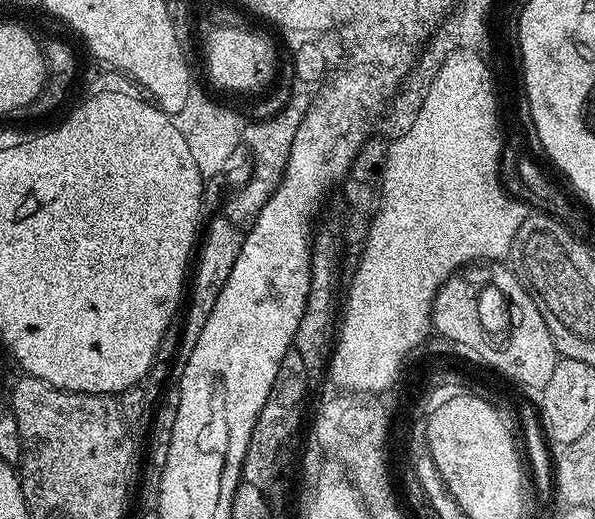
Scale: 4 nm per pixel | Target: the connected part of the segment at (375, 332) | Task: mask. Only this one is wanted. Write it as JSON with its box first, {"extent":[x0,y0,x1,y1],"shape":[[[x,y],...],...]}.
{"extent":[330,56,529,388],"shape":[[[473,56],[449,58],[435,89],[430,89],[432,72],[405,70],[403,76],[395,80],[395,88],[379,103],[379,112],[375,112],[371,124],[365,124],[367,131],[380,132],[418,121],[416,130],[401,138],[399,144],[385,148],[387,173],[383,176],[383,186],[381,182],[381,196],[387,201],[379,213],[376,211],[370,217],[367,245],[358,257],[363,268],[359,280],[355,280],[355,288],[351,288],[347,328],[343,328],[343,336],[334,341],[331,353],[330,379],[355,384],[355,388],[383,388],[383,384],[395,376],[399,356],[423,336],[431,292],[460,268],[476,262],[498,261],[499,252],[505,250],[505,242],[510,241],[513,232],[521,230],[521,222],[529,215],[526,204],[509,198],[495,184],[495,110],[498,104],[487,104],[485,63]]]}

